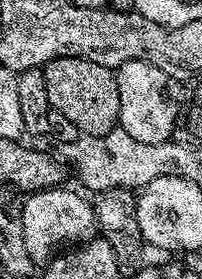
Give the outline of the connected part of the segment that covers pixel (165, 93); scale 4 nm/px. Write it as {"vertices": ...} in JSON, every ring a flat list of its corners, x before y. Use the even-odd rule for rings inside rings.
{"vertices":[[132,60,116,69,119,90,119,127,127,130,135,142,163,142,178,131,183,107,183,86,169,74,163,74,149,62]]}

